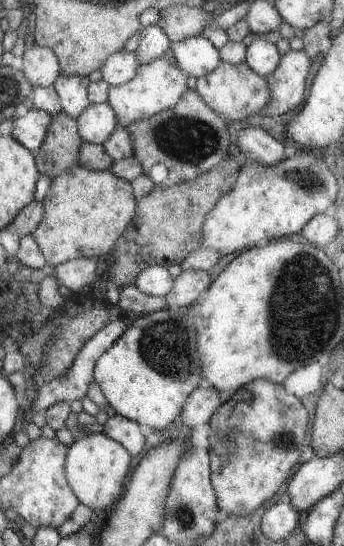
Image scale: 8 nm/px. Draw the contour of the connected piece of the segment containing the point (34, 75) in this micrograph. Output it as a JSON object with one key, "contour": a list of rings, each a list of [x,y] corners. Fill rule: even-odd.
{"contour":[[[39,45],[28,47],[22,56],[22,62],[24,68],[21,74],[33,89],[53,86],[61,74],[58,58],[54,52]]]}

